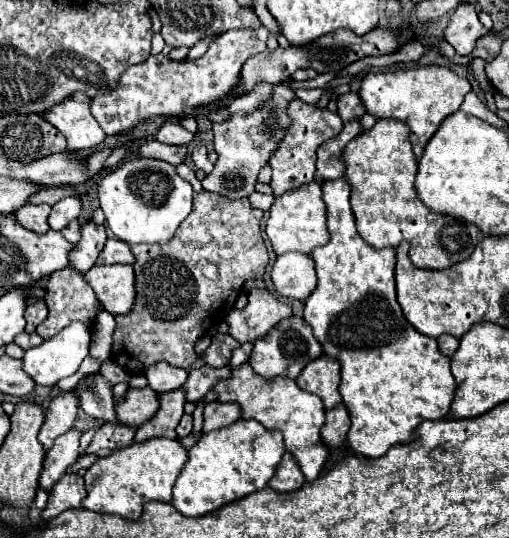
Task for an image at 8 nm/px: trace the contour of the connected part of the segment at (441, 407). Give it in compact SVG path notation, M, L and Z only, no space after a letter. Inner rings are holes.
M344 178L336 182L324 182L324 204L328 208L328 230L330 242L311 253L316 262L318 284L312 294L304 300L304 320L312 326L314 336L324 348L324 354L340 362L340 394L348 408L352 426L348 432L348 444L356 454L362 456L384 456L392 444L408 442L414 430L424 420L440 420L448 414L456 382L450 374L450 358L442 356L436 340L422 336L406 322L402 308L396 300L394 280L394 250L372 250L356 232L354 214L350 210L350 186Z

